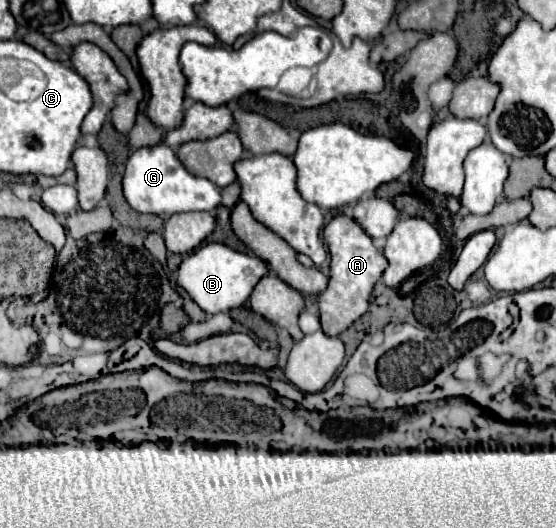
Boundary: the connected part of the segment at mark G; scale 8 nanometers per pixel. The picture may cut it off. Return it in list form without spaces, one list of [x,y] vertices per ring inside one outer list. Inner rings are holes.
[[[166,143],[136,149],[130,153],[122,177],[122,189],[128,205],[138,213],[170,217],[184,211],[214,211],[220,205],[220,189],[204,177],[190,175],[176,159],[174,149],[170,149]]]

